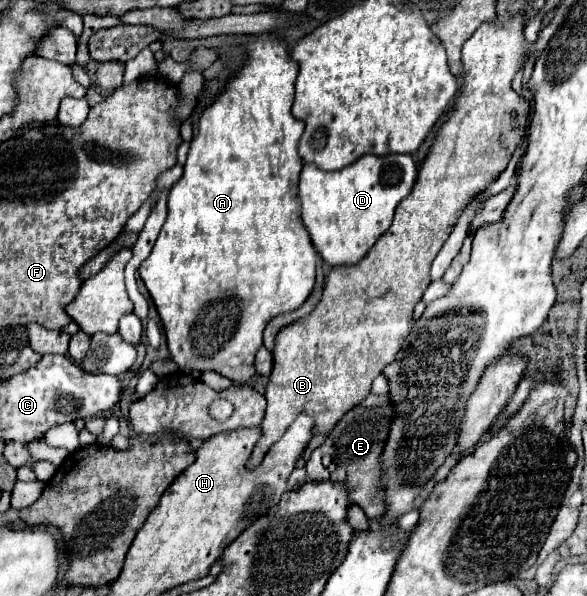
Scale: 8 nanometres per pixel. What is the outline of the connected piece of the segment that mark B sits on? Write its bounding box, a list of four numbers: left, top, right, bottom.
[252,16,530,468]

